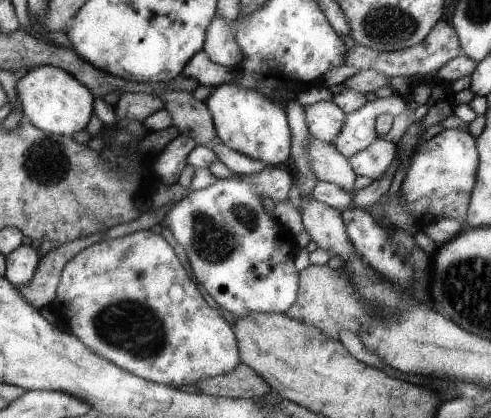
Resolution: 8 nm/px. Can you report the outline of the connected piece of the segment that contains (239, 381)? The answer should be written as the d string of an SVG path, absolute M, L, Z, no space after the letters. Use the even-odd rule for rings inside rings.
M242 361L223 376L200 380L193 385L200 388L200 393L227 398L262 397L272 391L264 379Z

